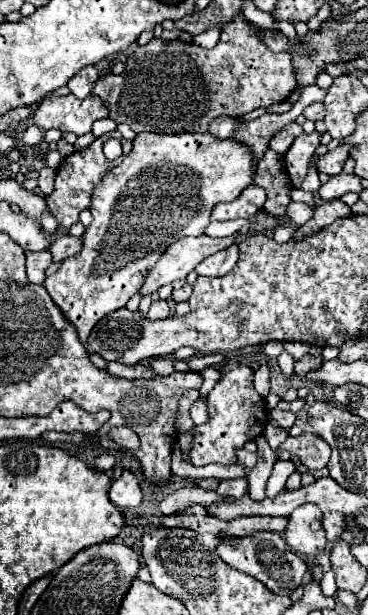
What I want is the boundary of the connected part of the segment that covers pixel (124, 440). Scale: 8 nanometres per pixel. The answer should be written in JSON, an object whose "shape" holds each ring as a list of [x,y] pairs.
{"shape":[[[125,426],[123,428],[113,428],[111,434],[113,434],[113,440],[125,450],[135,450],[139,446],[139,438],[131,428],[125,428]]]}

